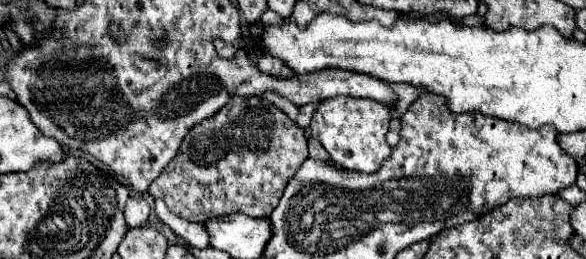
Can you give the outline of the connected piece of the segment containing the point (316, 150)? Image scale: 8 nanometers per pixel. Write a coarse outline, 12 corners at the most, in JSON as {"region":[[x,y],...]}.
{"region":[[316,139],[308,141],[310,157],[318,161],[328,161],[326,149]]}

